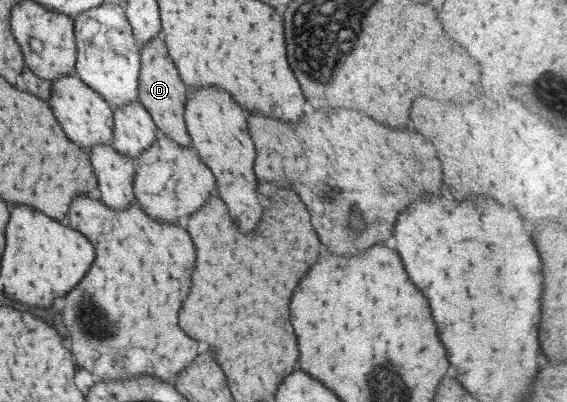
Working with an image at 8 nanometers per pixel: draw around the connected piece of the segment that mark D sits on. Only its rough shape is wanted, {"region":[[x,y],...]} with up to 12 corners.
{"region":[[159,33],[141,48],[138,100],[163,136],[190,144],[186,84]]}

